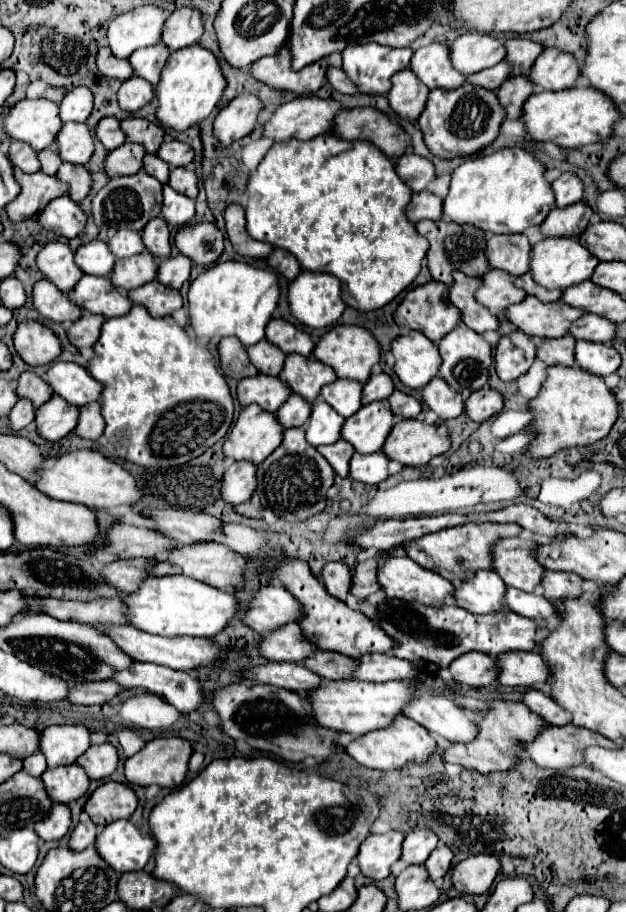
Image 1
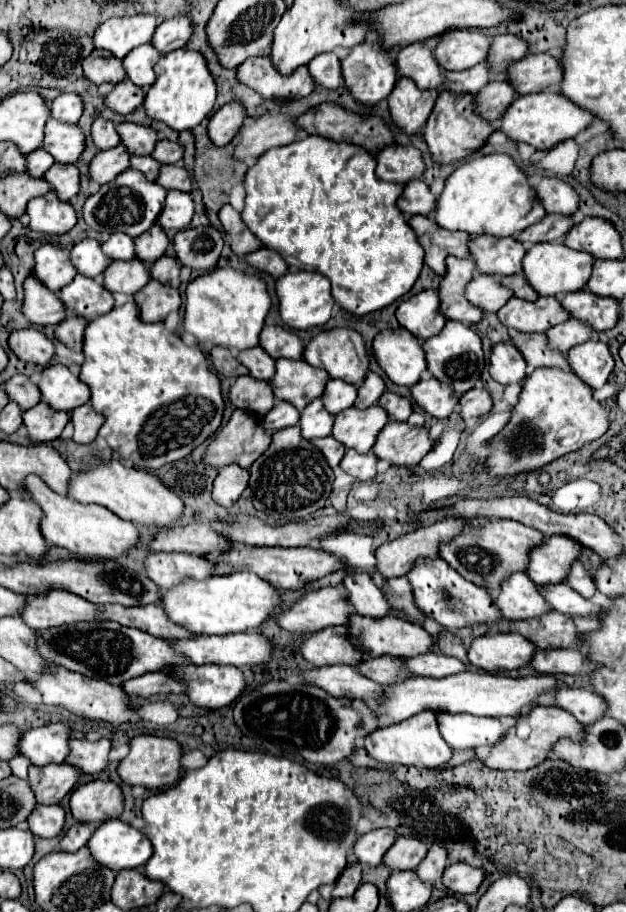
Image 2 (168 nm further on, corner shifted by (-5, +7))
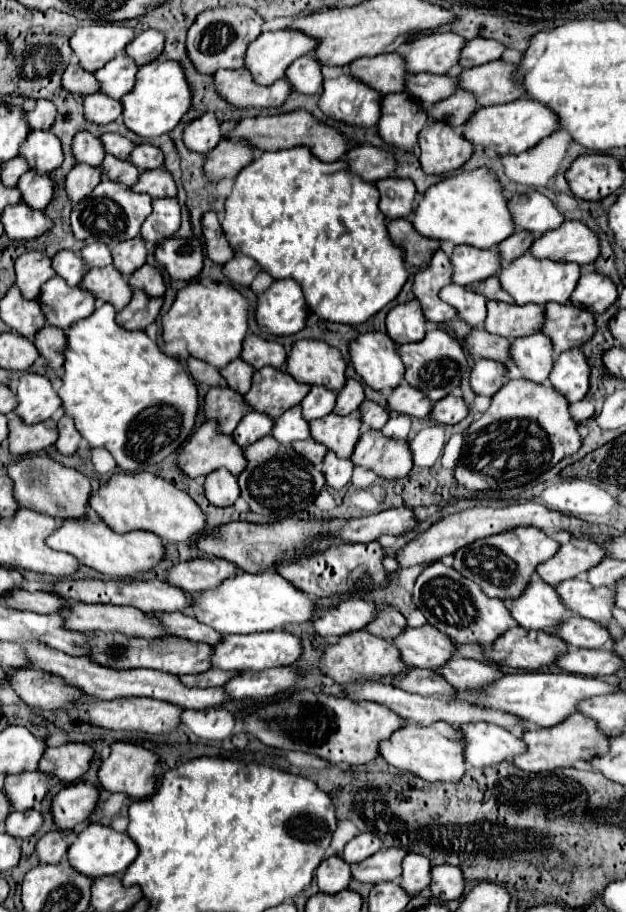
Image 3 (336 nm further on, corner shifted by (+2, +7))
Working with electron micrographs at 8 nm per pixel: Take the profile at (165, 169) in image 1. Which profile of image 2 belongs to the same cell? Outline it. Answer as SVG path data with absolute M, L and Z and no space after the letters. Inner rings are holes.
M131 156L131 168L141 170L149 180L155 180L159 176L161 162L157 162L153 156Z

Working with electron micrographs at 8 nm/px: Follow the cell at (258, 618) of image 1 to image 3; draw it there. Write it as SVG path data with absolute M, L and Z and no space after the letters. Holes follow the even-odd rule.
M348 598L336 608L324 610L320 618L314 620L314 628L320 636L344 636L356 630L366 630L366 626L376 616L376 604L360 598Z

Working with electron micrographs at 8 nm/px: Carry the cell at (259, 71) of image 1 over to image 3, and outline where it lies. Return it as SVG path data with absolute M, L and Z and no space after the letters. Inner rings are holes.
M244 68L218 70L212 78L218 96L236 108L280 108L290 94L290 84L284 78L272 86L260 86Z

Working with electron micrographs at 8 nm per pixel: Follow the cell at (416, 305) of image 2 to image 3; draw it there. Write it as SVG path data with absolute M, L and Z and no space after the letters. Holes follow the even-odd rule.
M418 300L398 304L386 316L388 336L396 344L422 340L426 336L424 326L426 326L426 320L424 320L424 314L422 314L422 308L420 308Z

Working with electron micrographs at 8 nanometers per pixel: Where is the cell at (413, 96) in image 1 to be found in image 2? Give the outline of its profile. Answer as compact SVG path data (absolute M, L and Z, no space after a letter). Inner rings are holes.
M399 78L389 94L389 108L395 124L405 134L421 130L437 100L437 90L421 90L413 80Z

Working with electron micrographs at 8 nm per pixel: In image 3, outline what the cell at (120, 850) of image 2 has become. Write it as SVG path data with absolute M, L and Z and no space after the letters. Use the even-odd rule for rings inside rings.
M88 824L76 836L76 840L70 844L66 858L68 858L68 862L72 864L74 870L78 870L80 874L90 876L92 880L96 880L100 876L112 876L112 874L124 872L134 862L136 854L138 854L138 850L134 848L134 842L126 834L120 834L120 832L112 830L110 826Z

